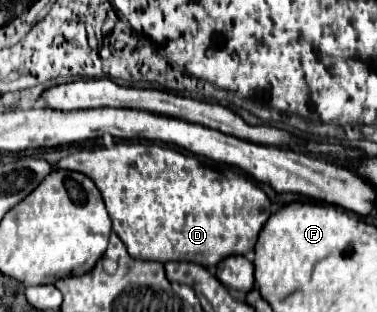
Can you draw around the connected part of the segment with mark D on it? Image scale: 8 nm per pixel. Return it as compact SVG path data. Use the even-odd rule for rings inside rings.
M116 143L114 147L110 149L80 149L78 153L72 153L64 159L58 161L58 167L60 169L68 169L68 171L80 171L84 173L86 177L90 177L96 187L100 189L102 197L104 197L104 203L106 203L106 209L110 213L110 219L112 219L112 229L114 233L122 239L122 243L128 247L128 253L136 259L142 259L142 261L160 261L160 263L168 263L168 261L190 261L190 263L198 263L198 265L204 265L204 267L216 267L224 257L232 257L232 255L248 255L254 251L254 245L258 241L258 235L264 227L264 223L268 221L268 217L272 215L270 213L270 199L268 195L248 177L240 175L240 173L234 173L234 171L228 171L228 169L216 169L216 167L208 167L204 165L198 157L194 155L184 155L172 147L166 147L166 145L160 145L160 143Z

